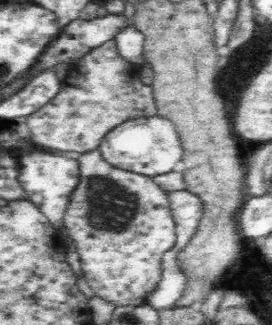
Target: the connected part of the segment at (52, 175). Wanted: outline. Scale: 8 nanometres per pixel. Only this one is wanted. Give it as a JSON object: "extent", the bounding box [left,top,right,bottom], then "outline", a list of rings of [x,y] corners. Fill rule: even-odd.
{"extent":[17,153,79,231],"outline":[[[32,153],[24,155],[18,161],[17,180],[22,185],[25,197],[30,200],[52,223],[56,231],[64,231],[64,216],[69,204],[70,194],[78,185],[79,167],[77,158],[70,159],[60,155],[48,155],[48,153]]]}

